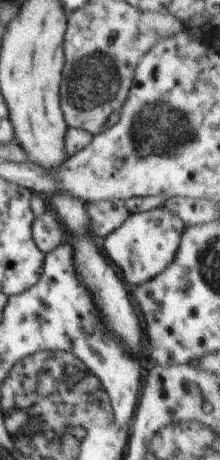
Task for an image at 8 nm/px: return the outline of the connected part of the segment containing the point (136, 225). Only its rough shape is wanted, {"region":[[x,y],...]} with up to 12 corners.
{"region":[[165,207],[131,213],[103,248],[131,286],[176,257],[184,222]]}

